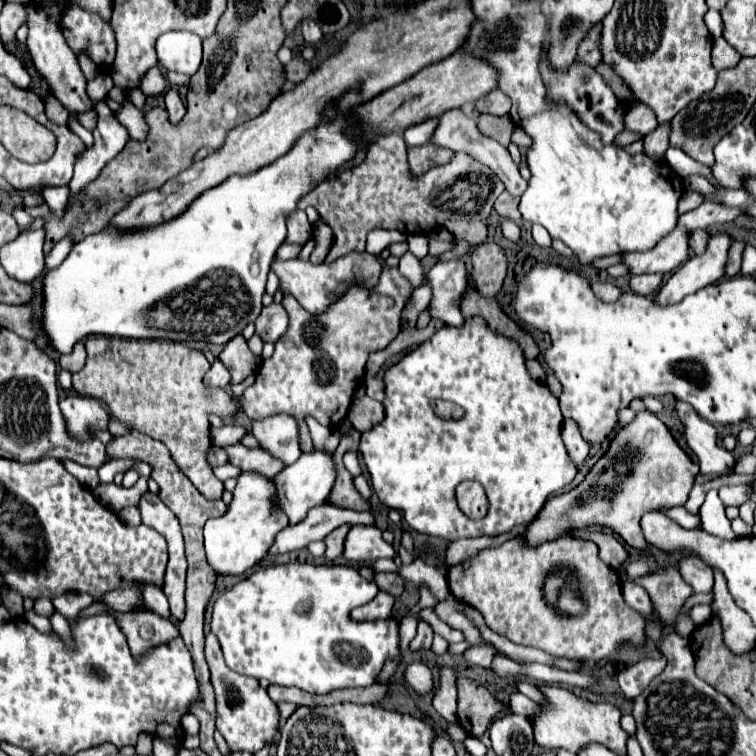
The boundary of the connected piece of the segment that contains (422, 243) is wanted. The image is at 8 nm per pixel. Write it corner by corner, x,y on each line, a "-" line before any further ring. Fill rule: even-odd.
407,234
407,244
409,244
409,252
413,256
417,256
419,260
423,260
427,256
427,248
429,248
429,242
423,234

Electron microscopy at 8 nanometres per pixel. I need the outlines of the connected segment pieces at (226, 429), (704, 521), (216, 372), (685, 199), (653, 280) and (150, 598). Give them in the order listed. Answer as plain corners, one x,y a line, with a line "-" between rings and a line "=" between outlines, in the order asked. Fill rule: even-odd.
229,424
229,426
223,426
223,428
213,428
211,430
211,440
213,440
213,446
233,446
233,444
241,444
243,436
247,434
249,430
243,428
243,426
237,426
237,424
=
707,492
705,502
701,506
701,528
711,534
717,536
721,540
733,540
735,532
731,530
731,522
725,516
725,508
717,496
717,492
=
215,360
211,370
205,374
205,384
209,386
227,386
229,380
231,380
231,374
219,360
=
687,190
687,192
681,196
681,200
679,200
679,214
685,214
685,212
689,212
691,208
701,206
701,202
703,202
703,196
701,196
701,194
697,194
697,192
693,192
693,190
=
657,272
657,274
641,274
641,276
633,276
631,282
629,282
629,288
635,292
635,294
643,294
643,296
649,296
653,294
659,286
661,286
661,280
663,280
663,272
=
145,584
143,586
143,598
145,598
145,604
149,610
157,612
163,618
169,618
169,604
167,604
167,598
159,586

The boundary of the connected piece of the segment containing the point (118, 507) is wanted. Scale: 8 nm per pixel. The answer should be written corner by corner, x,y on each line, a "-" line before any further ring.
141,476
134,484
133,488
119,487
115,482
111,484
99,484
95,488
95,496
107,506
111,508
115,514
119,514
123,508
127,506
137,506
141,500
141,494
147,490
149,476

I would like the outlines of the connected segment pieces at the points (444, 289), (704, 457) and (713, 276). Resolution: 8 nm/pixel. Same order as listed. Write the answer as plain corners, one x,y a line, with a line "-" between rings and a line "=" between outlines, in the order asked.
461,258
441,260
427,274
427,282
433,288
433,300
429,312
433,318
443,320
449,326
463,326
465,318
459,310
459,298
467,286
467,264
=
679,402
675,404
677,414
685,426
685,436
689,448
697,454
701,464
701,474
729,474
735,470
737,460
725,448
715,444
715,428
707,420
703,420
691,404
=
727,234
711,236
705,254
693,256
691,260
681,264
679,270
671,274
667,284
659,290
659,294
653,296
653,302
659,306
677,304
685,296
695,294
697,290
721,280
725,276
723,268
727,262
729,244
731,244
731,238

